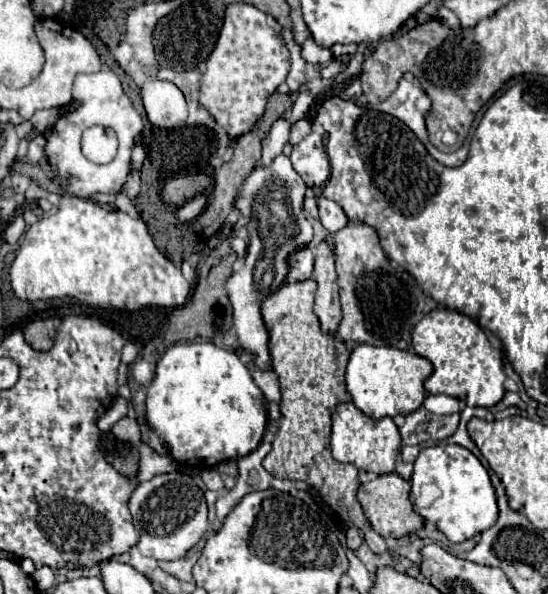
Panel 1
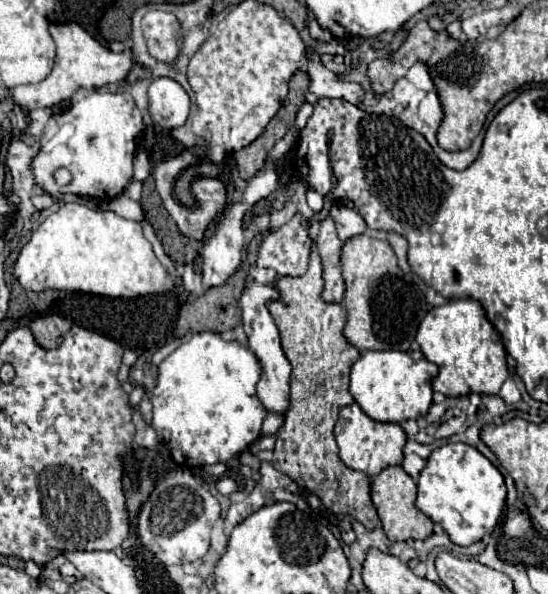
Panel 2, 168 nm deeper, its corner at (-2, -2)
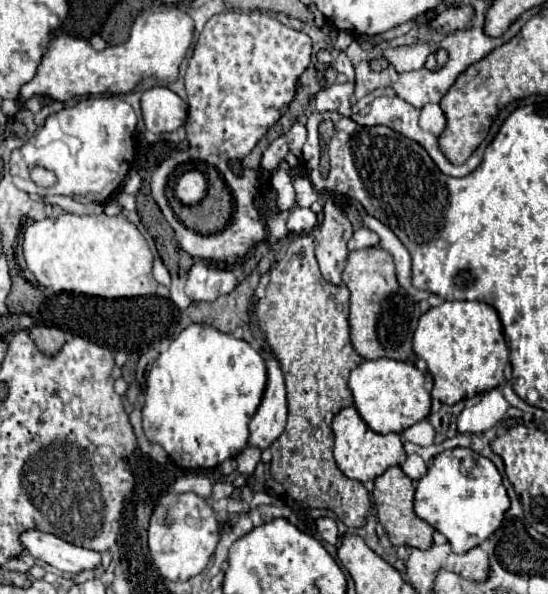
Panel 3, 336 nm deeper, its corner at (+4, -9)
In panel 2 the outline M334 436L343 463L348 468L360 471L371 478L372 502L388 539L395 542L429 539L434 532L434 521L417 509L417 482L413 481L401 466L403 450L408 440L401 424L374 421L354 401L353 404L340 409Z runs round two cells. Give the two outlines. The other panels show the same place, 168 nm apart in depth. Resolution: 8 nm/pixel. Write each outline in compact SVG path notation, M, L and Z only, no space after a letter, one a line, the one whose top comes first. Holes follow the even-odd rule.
M358 403L342 407L334 427L335 441L339 457L350 469L360 471L369 478L375 477L380 471L403 462L403 450L408 436L399 423L382 423L368 417Z
M401 465L386 467L371 478L371 498L377 509L384 533L390 541L406 542L409 539L429 539L434 532L435 524L428 515L417 509L417 482L404 471Z

